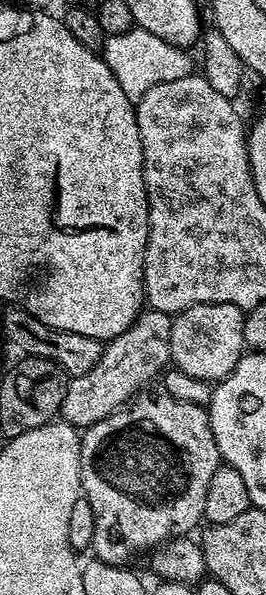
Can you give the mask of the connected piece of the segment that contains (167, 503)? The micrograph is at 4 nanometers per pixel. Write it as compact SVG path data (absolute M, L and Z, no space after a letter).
M144 390L131 401L130 404L122 407L119 411L109 414L109 418L101 418L93 426L82 429L81 439L79 441L79 457L81 458L81 492L89 500L93 508L93 516L96 518L96 525L93 526L93 542L90 551L94 559L105 562L106 564L115 564L118 566L127 566L132 562L131 555L134 552L146 553L148 550L154 550L159 545L164 544L166 540L177 536L187 536L200 523L205 520L205 494L209 494L209 482L213 479L213 474L217 474L220 466L219 451L217 442L213 438L211 429L211 417L208 409L201 404L190 404L189 402L177 402L168 392L156 390Z

